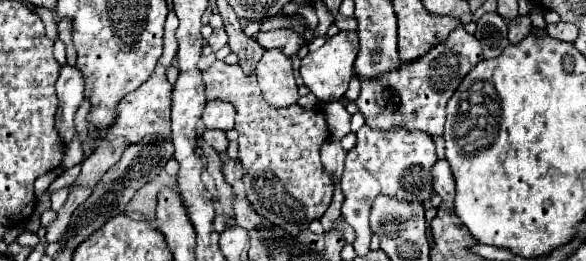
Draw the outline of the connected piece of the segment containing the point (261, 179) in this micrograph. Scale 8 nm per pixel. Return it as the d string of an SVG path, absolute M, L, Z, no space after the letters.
M214 61L206 71L202 71L202 79L206 85L206 99L224 99L234 105L236 109L236 131L240 133L238 137L238 161L244 167L244 177L242 183L246 187L246 197L250 201L250 207L268 219L274 225L284 227L288 233L298 233L306 231L310 221L320 219L324 211L328 209L334 193L334 185L330 177L324 173L322 163L320 163L320 145L328 137L328 127L326 127L326 117L320 109L302 109L300 105L288 105L288 107L270 107L262 101L258 83L254 73L244 73L240 65L228 65L224 61Z

